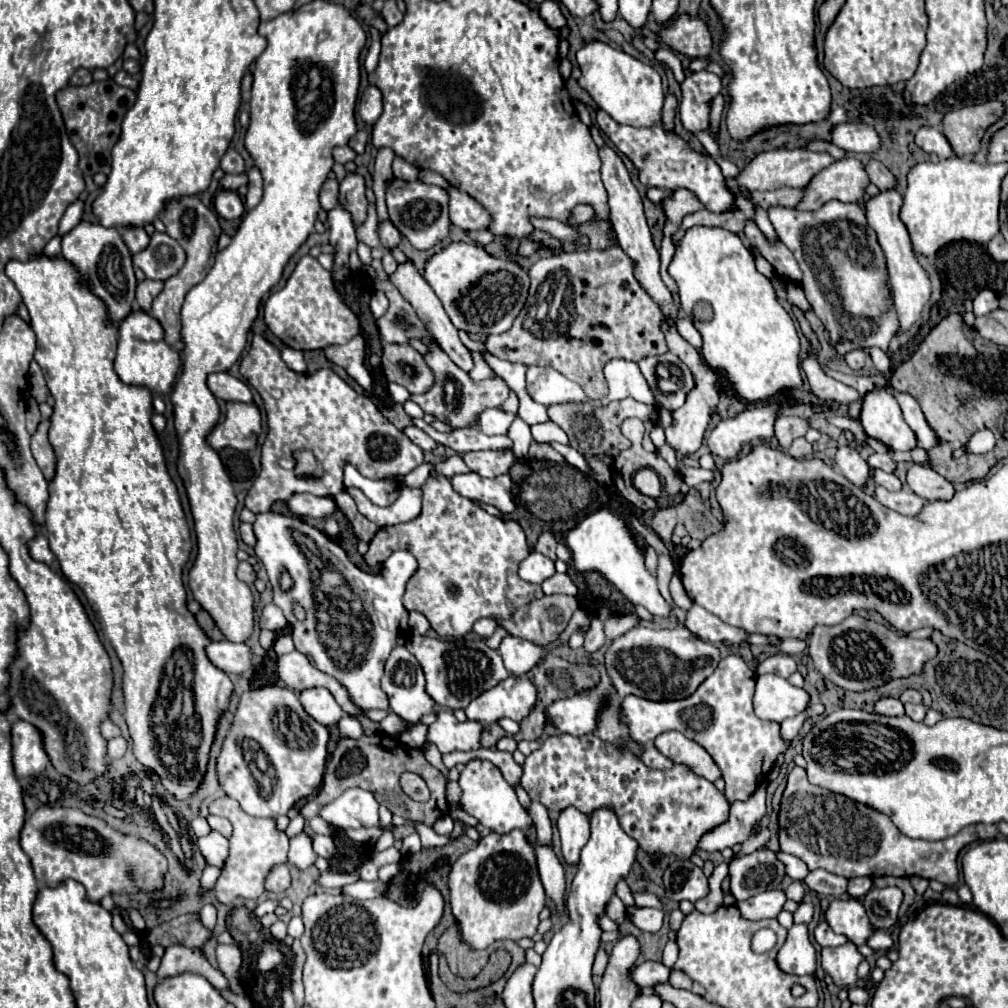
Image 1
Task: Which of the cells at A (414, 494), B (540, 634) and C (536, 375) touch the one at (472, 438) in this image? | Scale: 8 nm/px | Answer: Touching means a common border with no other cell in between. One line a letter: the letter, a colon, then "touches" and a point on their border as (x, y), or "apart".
A: apart
B: apart
C: apart

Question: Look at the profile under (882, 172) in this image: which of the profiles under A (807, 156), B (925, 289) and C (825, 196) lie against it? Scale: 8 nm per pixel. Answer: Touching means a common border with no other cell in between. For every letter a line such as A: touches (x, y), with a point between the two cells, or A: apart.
A: apart
B: touches (889, 188)
C: touches (867, 172)

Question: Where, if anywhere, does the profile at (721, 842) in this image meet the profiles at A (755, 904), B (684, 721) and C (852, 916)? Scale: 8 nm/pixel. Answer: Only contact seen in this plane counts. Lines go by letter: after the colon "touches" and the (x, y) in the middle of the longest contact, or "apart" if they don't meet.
A: apart
B: touches (748, 797)
C: apart

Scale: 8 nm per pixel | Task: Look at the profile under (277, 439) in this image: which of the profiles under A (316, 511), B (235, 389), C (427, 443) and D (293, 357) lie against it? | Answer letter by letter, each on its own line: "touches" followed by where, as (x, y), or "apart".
A: touches (309, 493)
B: touches (247, 383)
C: touches (419, 447)
D: touches (289, 367)

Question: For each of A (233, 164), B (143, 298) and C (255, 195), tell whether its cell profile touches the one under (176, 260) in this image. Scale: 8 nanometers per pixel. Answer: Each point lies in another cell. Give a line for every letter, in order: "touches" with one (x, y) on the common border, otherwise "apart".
A: apart
B: touches (155, 279)
C: apart

